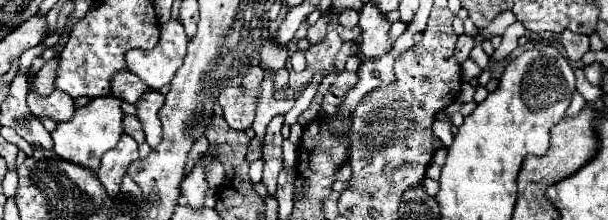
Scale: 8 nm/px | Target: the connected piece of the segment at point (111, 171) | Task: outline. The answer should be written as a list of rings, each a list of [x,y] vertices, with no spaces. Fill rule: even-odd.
[[[123,135],[121,141],[117,143],[117,147],[103,155],[103,161],[101,161],[101,167],[97,171],[97,177],[99,177],[103,189],[107,191],[107,195],[111,199],[117,197],[119,187],[121,187],[121,179],[125,177],[127,167],[137,157],[139,157],[137,155],[137,143],[129,135]]]

